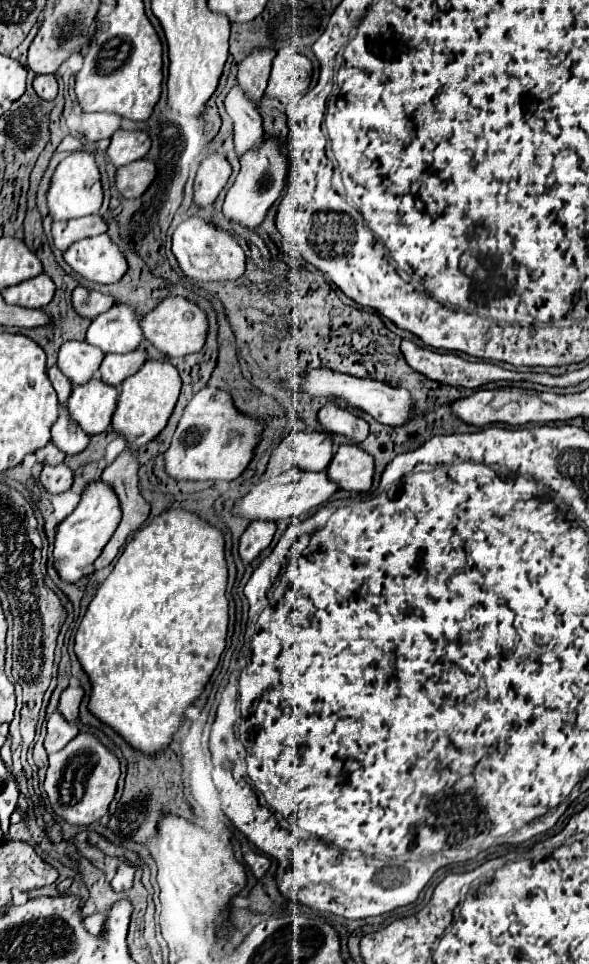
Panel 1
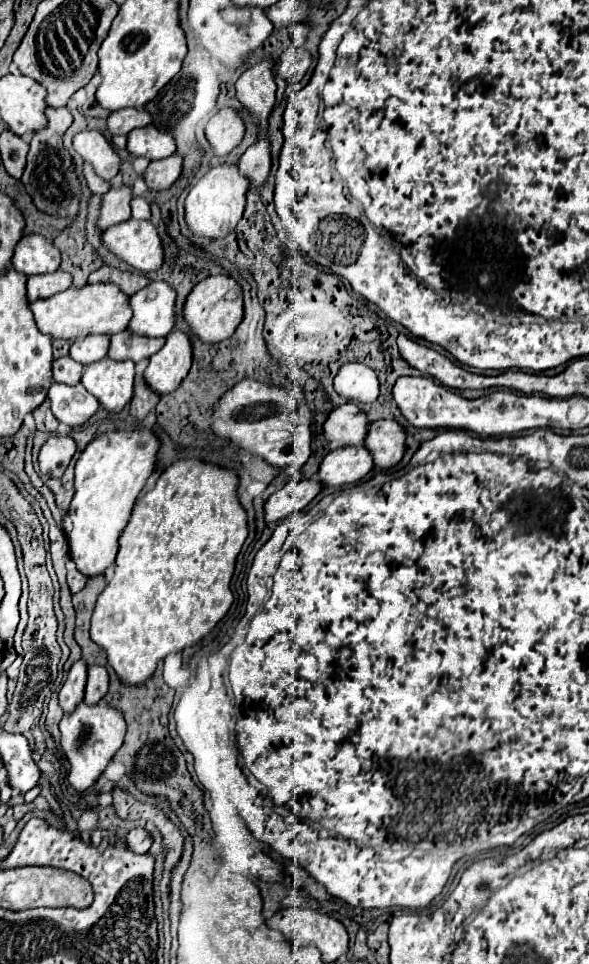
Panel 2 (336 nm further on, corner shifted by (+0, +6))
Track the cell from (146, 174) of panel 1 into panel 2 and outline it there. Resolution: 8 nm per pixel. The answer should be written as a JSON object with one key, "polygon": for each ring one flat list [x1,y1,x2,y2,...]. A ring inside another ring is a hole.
{"polygon":[[170,155,166,159,152,161,142,177,144,177,148,189,164,191,180,177,180,171,182,171,182,157,180,155]]}

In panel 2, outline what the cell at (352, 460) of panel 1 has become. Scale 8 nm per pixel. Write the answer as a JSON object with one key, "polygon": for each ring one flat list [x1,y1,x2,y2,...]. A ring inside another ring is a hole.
{"polygon":[[392,419,374,421,368,427,364,447,370,451,376,469,394,467,404,453,404,431]]}

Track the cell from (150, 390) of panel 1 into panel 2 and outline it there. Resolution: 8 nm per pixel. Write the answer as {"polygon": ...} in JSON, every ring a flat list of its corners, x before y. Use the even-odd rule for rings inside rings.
{"polygon":[[174,331,166,337,166,345,156,355,150,357,150,363,144,371,144,381,154,393,168,395,176,391,176,387,188,375,190,363,192,363,190,339,184,333]]}

